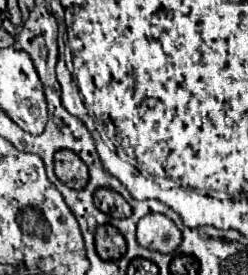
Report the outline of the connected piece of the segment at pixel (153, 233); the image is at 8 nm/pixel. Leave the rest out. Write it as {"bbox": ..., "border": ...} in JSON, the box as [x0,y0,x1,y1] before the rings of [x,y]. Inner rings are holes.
{"bbox":[138,214,182,254],"border":[[[148,214],[138,220],[138,244],[162,254],[170,254],[182,242],[182,234],[176,224],[164,214]]]}

